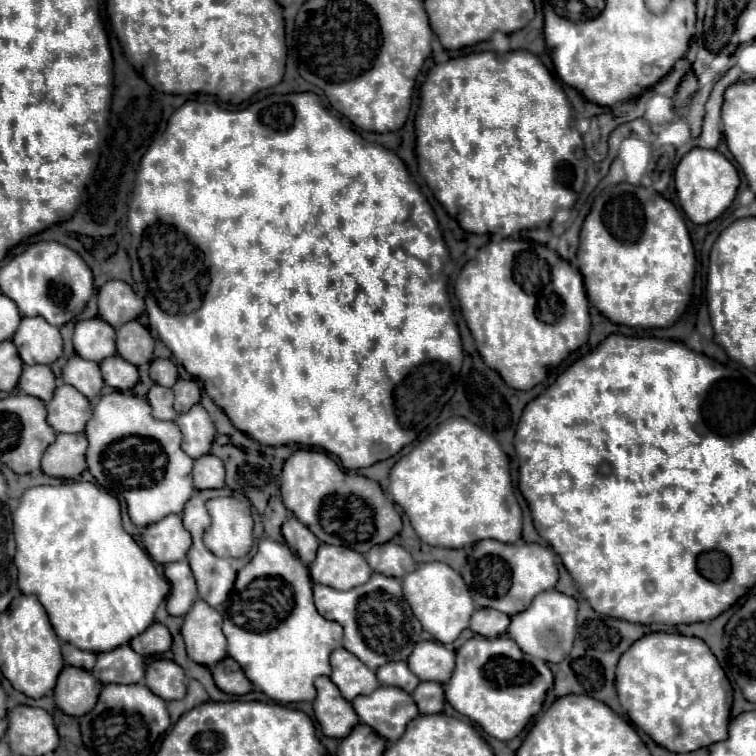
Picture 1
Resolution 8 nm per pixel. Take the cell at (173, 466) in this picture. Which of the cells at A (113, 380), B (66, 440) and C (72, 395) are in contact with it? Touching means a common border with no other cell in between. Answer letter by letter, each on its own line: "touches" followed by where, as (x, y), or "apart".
A: touches (120, 390)
B: touches (86, 450)
C: touches (89, 418)

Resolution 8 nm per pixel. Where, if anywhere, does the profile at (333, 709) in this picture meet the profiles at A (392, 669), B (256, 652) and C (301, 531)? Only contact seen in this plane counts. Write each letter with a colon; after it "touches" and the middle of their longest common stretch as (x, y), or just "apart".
A: apart
B: touches (314, 685)
C: apart

